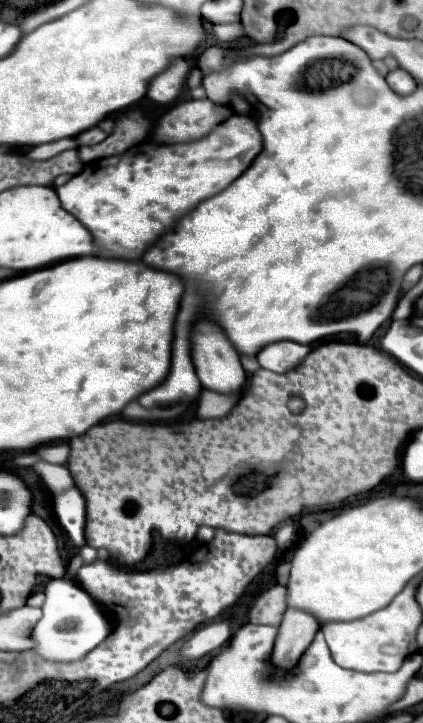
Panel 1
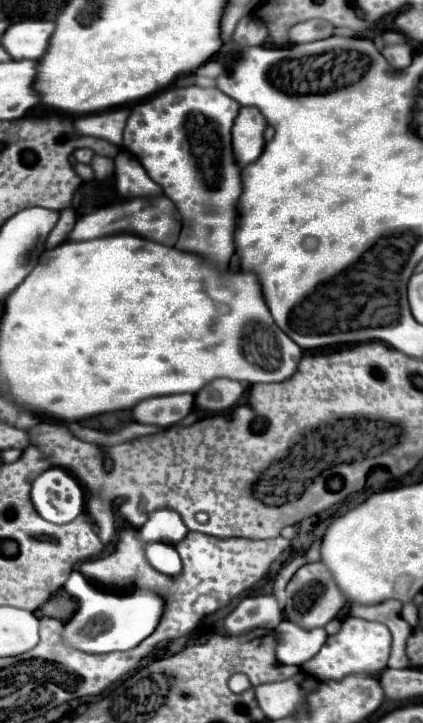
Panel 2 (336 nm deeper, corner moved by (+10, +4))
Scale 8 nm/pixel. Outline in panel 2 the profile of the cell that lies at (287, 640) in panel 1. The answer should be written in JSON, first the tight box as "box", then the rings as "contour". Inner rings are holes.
{"box":[285,562,345,628],"contour":[[[313,562],[313,564],[303,564],[293,580],[289,580],[287,584],[287,604],[285,604],[285,618],[291,620],[293,624],[301,626],[301,628],[319,628],[325,626],[331,618],[335,618],[341,610],[343,610],[345,602],[341,598],[341,592],[337,588],[337,584],[333,582],[331,574],[327,572],[327,568],[321,562]]]}

